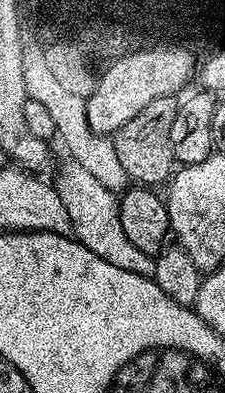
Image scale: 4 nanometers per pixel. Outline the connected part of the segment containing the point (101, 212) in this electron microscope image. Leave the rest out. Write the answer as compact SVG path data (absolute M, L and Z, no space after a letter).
M74 160L66 161L60 173L60 183L57 190L70 217L73 236L79 243L91 249L98 257L115 265L118 269L138 273L141 276L153 276L155 271L155 258L142 253L125 236L121 228L117 194L104 188L96 177Z

